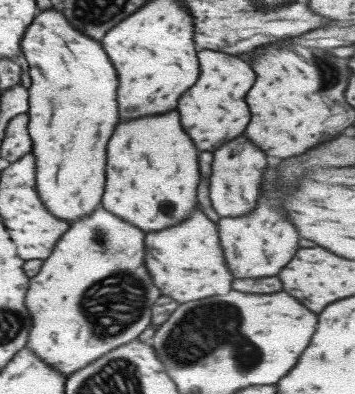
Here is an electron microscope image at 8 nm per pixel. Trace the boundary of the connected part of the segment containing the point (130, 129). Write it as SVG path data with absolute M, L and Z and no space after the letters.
M176 110L118 122L106 144L104 210L144 232L162 230L188 216L196 201L198 150L182 132Z

